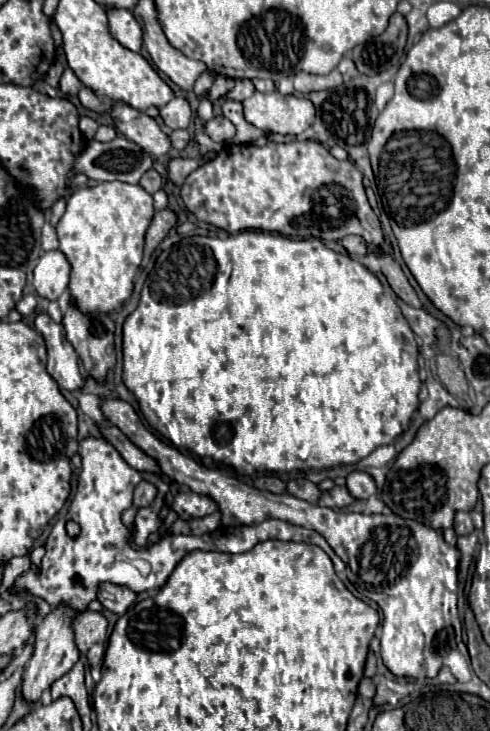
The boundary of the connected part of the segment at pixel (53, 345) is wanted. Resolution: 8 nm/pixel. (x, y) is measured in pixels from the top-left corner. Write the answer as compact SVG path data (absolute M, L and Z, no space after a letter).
M39 312L35 318L35 328L43 334L43 340L47 344L47 372L51 374L51 378L69 392L79 392L83 386L83 374L77 366L79 356L71 342L67 342L63 326L51 322L45 312Z

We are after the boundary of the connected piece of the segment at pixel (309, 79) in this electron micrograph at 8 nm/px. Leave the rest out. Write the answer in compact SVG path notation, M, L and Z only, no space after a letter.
M337 68L323 76L315 76L315 74L307 74L307 72L299 72L295 76L295 90L301 94L313 92L313 90L329 90L329 88L335 88L341 84L343 84L343 78Z

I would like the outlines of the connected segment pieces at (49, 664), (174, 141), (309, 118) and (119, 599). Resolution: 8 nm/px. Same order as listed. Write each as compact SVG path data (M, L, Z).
M57 604L53 606L53 610L43 618L41 626L35 630L35 648L33 648L33 656L27 662L27 668L23 672L23 698L25 700L39 700L41 692L45 688L49 688L57 678L61 678L65 672L69 672L73 668L73 664L79 660L79 650L75 646L75 634L71 630L71 614L79 614L77 610L65 606L65 604Z
M173 130L173 132L169 132L169 140L175 150L183 150L189 142L189 134L187 134L187 130Z
M255 92L243 102L245 120L259 130L299 136L315 120L315 106L307 98L283 96L273 92Z
M103 582L101 590L97 594L97 600L103 604L103 608L113 610L117 614L123 614L125 610L135 603L137 594L125 586L117 586L111 582Z

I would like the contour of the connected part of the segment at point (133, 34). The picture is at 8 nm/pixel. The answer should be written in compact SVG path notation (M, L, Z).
M107 8L109 18L109 30L111 36L121 42L125 48L139 52L143 44L143 32L139 22L135 20L131 10L119 10L119 8Z

